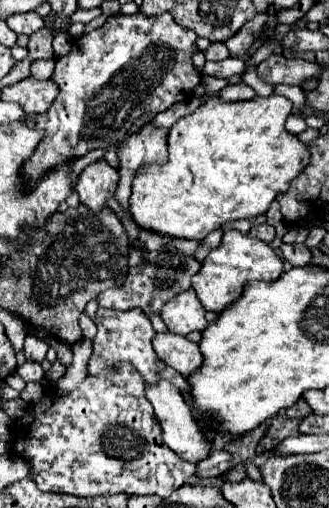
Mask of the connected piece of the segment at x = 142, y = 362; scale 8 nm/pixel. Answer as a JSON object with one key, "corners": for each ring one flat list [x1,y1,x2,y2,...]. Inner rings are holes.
{"corners":[[97,309,97,315,93,317,95,325,97,325,97,335,93,337,93,355,91,355,91,365,89,365,89,373,95,375,97,371,105,371,107,365,115,365,119,361,129,361,135,365,135,369,143,375,145,381,149,383,157,383,161,379,167,379,169,383,177,385,181,389,181,395,187,399,187,383,185,377,179,375,177,371,169,369,153,351,151,339,155,337,155,329,149,321,149,317,145,317,145,313,141,313,141,309,129,309,129,311,111,311,111,309]]}

